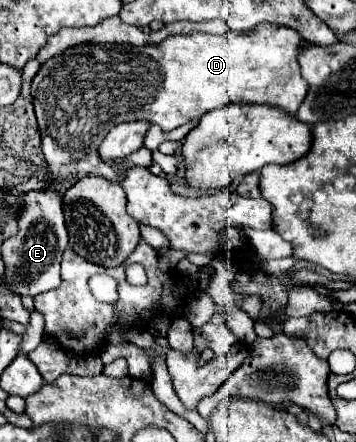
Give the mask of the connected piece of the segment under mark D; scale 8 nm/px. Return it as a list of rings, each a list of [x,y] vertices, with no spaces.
[[[261,23],[251,31],[225,35],[169,35],[157,45],[141,47],[81,43],[47,59],[31,81],[31,95],[53,185],[85,175],[123,179],[97,155],[105,133],[123,121],[147,119],[171,131],[229,103],[273,105],[297,113],[309,89],[297,65],[297,45],[303,41],[295,29]]]

